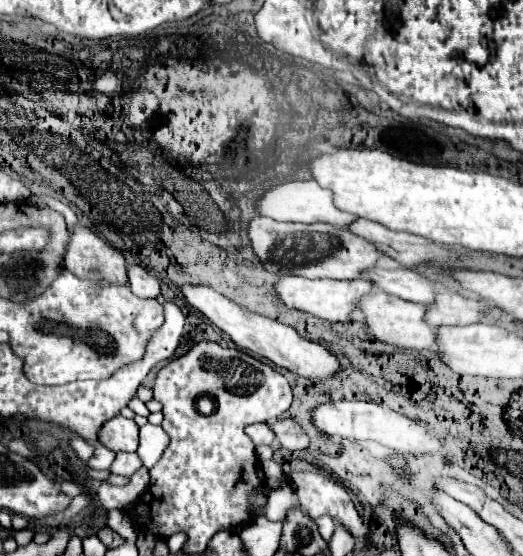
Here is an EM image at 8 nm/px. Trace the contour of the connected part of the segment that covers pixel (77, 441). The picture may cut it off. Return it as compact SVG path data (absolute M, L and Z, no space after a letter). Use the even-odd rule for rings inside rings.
M74 437L68 442L75 454L81 460L87 462L94 452L94 447L80 437Z

